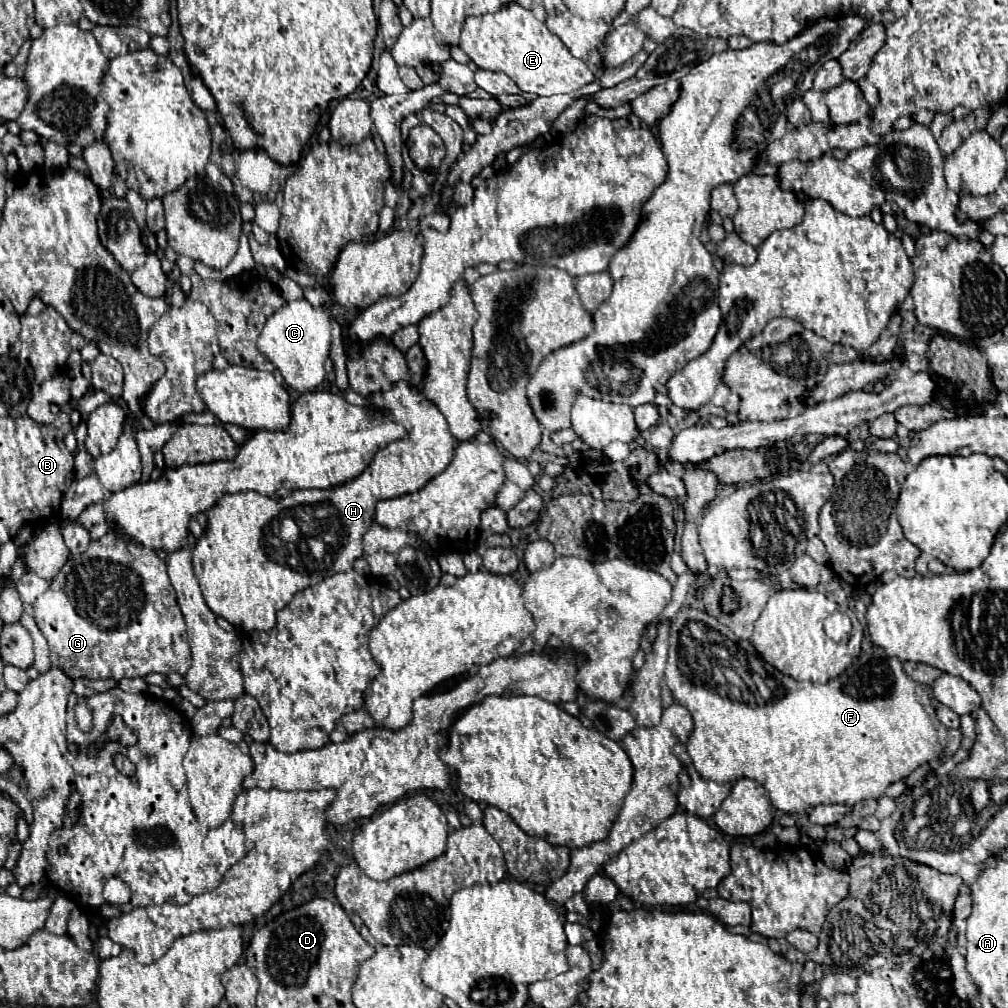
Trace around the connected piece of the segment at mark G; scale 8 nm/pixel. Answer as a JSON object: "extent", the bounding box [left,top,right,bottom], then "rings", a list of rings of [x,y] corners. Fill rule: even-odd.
{"extent":[34,531,190,681],"rings":[[[114,531],[100,537],[100,539],[94,539],[82,555],[68,559],[68,563],[62,567],[62,571],[52,579],[50,587],[34,601],[34,621],[48,641],[52,667],[62,669],[70,679],[88,677],[88,679],[116,679],[116,681],[120,681],[124,677],[146,677],[150,673],[180,673],[180,675],[184,675],[190,667],[190,649],[186,643],[186,639],[188,639],[186,637],[186,623],[184,623],[184,617],[182,617],[180,607],[176,603],[176,591],[168,581],[164,561],[156,555],[154,549],[142,549],[142,545],[134,545],[134,541],[126,541],[126,537],[118,537],[118,533],[114,533]]]}

